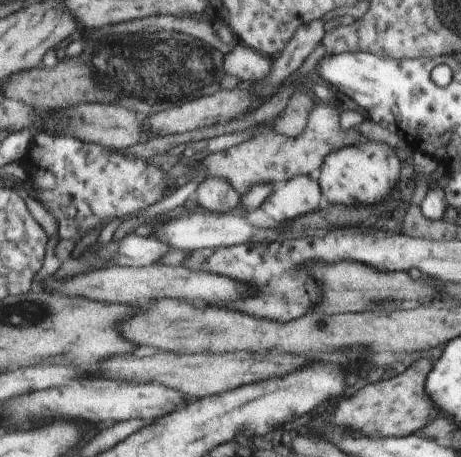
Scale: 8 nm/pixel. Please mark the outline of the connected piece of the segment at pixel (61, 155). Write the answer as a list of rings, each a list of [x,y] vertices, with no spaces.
[[[41,130],[35,133],[34,145],[29,155],[22,161],[27,166],[29,178],[36,181],[38,195],[31,196],[41,201],[44,207],[59,220],[59,233],[61,239],[83,237],[89,229],[107,227],[107,223],[115,223],[115,217],[125,217],[138,211],[151,207],[163,199],[174,182],[169,177],[166,166],[149,166],[146,160],[129,155],[128,151],[111,151],[111,147],[89,144],[89,161],[87,161],[87,142],[79,141],[77,137],[51,137],[51,132]]]

